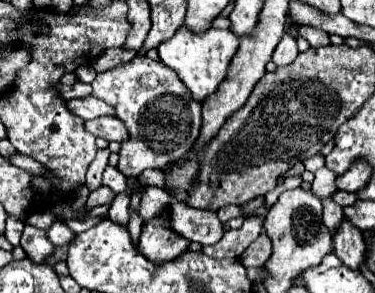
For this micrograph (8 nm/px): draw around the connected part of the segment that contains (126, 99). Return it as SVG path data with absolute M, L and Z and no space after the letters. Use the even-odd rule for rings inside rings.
M136 54L130 62L98 74L92 88L96 98L108 102L116 110L118 120L122 120L130 134L120 148L118 170L124 176L136 178L148 168L166 168L170 162L176 162L190 152L200 134L202 104L194 102L172 68L150 60L148 56Z

